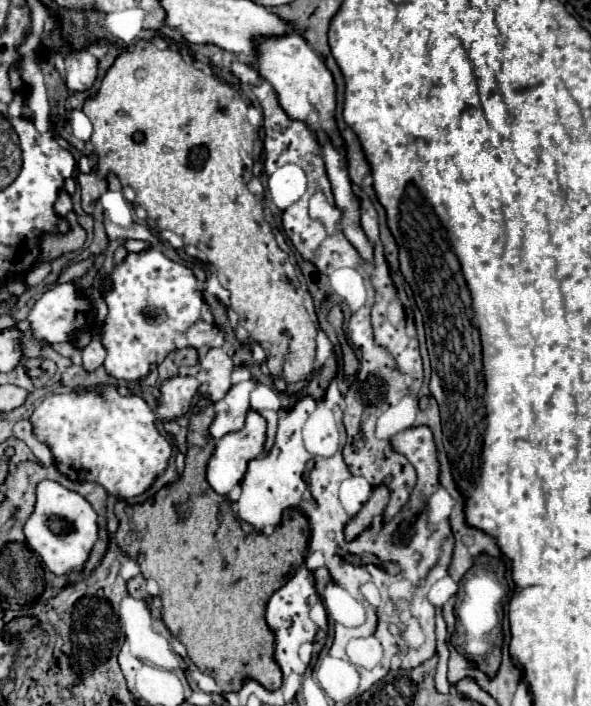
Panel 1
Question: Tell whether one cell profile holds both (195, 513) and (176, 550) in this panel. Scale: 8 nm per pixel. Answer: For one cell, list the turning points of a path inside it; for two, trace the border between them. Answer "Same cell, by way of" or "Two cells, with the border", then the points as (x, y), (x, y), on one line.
Same cell, by way of (182, 532)

